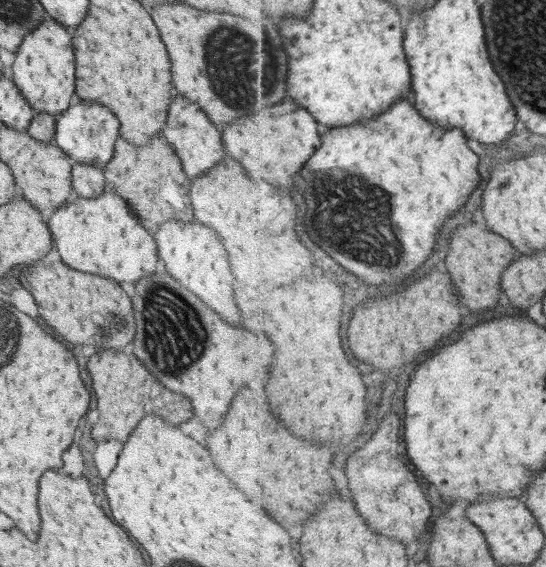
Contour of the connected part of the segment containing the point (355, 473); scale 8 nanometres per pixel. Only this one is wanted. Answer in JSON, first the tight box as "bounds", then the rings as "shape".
{"bounds":[348,413,432,547],"shape":[[[392,413],[377,431],[374,439],[364,449],[354,453],[350,459],[350,465],[348,465],[350,487],[368,523],[372,523],[372,527],[376,527],[376,531],[380,531],[382,535],[404,539],[404,543],[408,543],[410,547],[414,545],[414,541],[420,541],[422,537],[429,535],[428,525],[432,519],[432,505],[426,499],[416,475],[410,471],[408,463],[402,459],[402,453],[400,453],[402,419],[396,413]]]}

